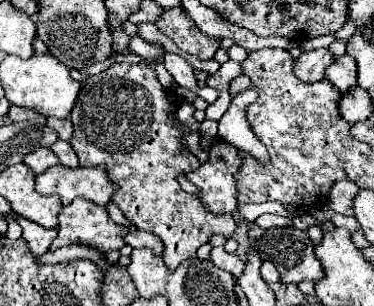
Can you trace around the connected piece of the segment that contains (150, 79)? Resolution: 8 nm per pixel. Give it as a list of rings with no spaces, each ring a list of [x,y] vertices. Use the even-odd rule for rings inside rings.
[[[143,59],[137,65],[131,63],[113,63],[109,69],[94,75],[83,83],[83,89],[79,91],[77,103],[71,111],[73,121],[73,139],[71,145],[79,157],[81,167],[95,167],[105,165],[107,175],[113,183],[119,185],[119,191],[113,195],[113,203],[123,211],[123,215],[141,231],[149,231],[157,235],[165,243],[163,261],[167,267],[177,267],[181,261],[187,261],[195,257],[195,251],[209,243],[211,235],[223,235],[231,237],[237,229],[231,215],[213,215],[207,211],[201,201],[183,191],[177,175],[187,173],[199,167],[199,161],[193,153],[189,153],[185,145],[185,137],[191,133],[185,125],[177,121],[177,103],[169,97],[169,93],[159,83],[155,69],[151,69],[153,63],[161,63],[163,59]]]

